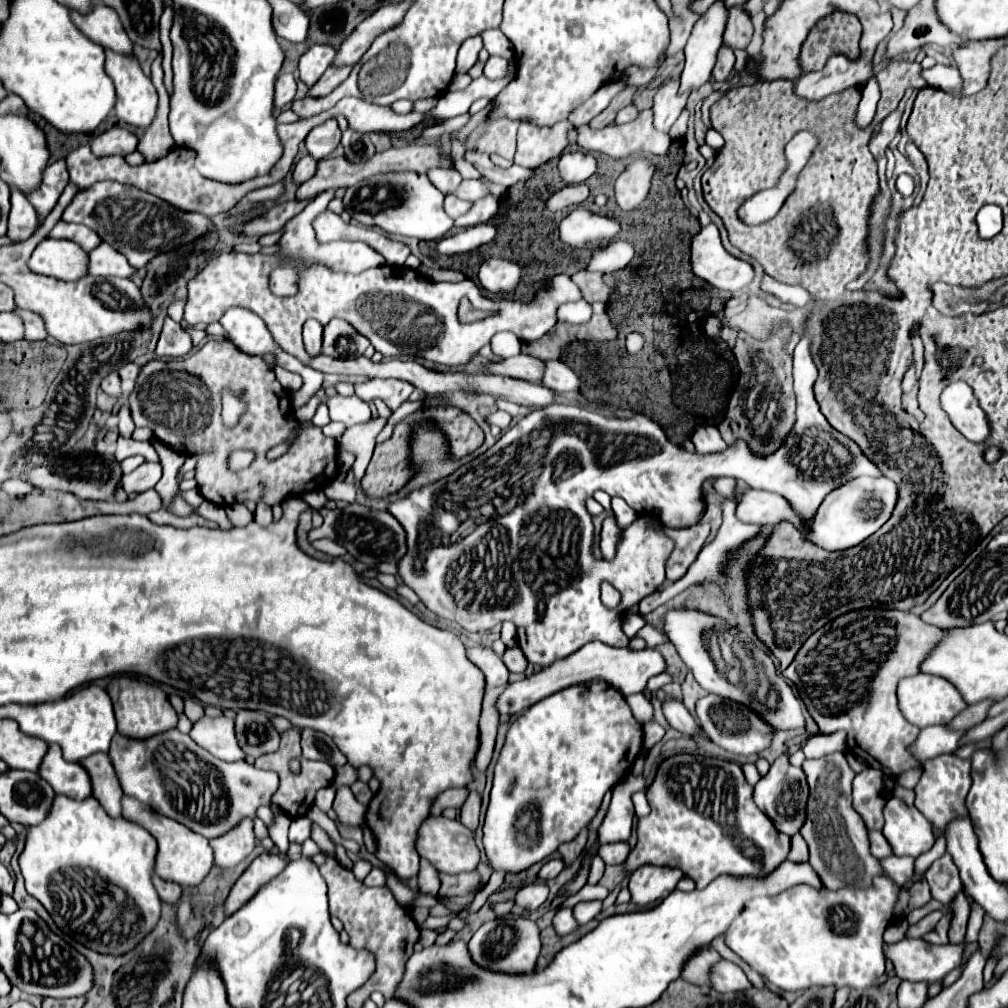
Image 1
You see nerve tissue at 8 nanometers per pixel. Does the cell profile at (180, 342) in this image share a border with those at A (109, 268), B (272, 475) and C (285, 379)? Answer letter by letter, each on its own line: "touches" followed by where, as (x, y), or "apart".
A: apart
B: touches (175, 357)
C: apart

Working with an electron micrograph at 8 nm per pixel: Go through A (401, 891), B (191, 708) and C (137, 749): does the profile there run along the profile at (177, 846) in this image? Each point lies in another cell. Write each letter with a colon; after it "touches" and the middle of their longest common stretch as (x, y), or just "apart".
A: apart
B: apart
C: touches (166, 816)

